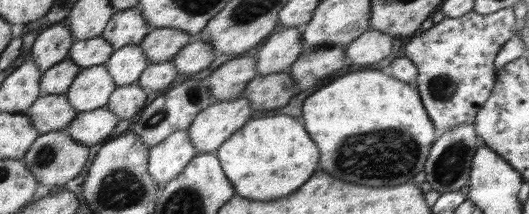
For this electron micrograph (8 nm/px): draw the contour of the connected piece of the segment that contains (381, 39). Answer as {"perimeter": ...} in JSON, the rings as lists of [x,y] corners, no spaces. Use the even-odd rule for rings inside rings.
{"perimeter":[[[377,30],[366,31],[362,36],[344,46],[346,58],[355,66],[381,62],[391,54],[392,37]]]}

